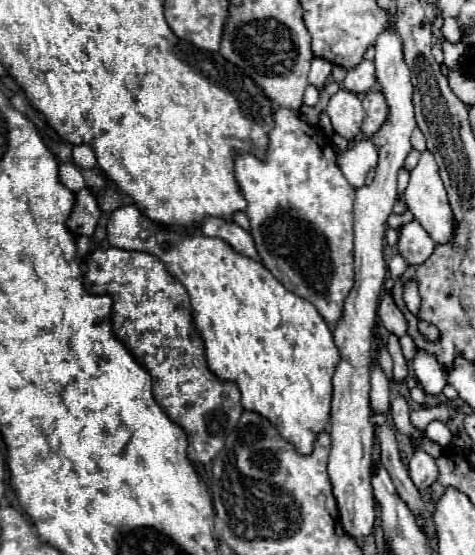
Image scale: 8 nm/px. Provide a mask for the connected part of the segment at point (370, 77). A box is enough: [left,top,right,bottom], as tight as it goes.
[342,61,376,93]

